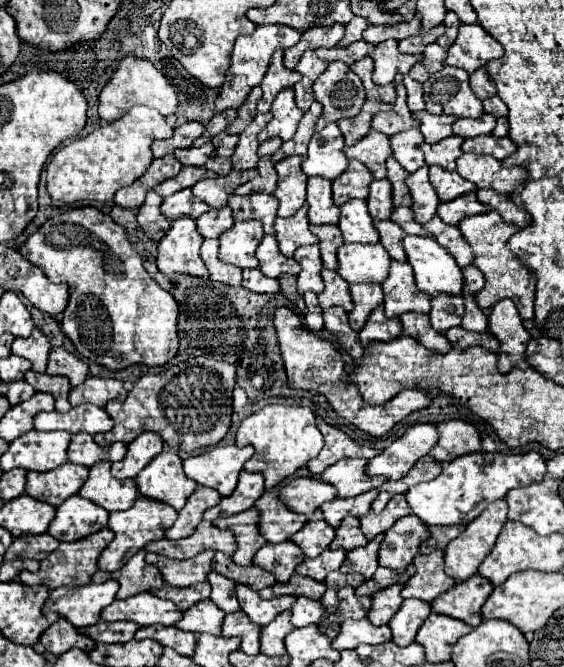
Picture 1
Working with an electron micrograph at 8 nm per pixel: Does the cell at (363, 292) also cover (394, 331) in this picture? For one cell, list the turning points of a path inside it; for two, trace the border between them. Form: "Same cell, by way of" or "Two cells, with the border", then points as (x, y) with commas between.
Two cells, with the border (359, 332), (364, 328), (364, 325), (366, 325), (367, 318), (370, 316), (370, 313), (373, 313), (374, 309), (377, 309), (379, 306), (383, 306)

